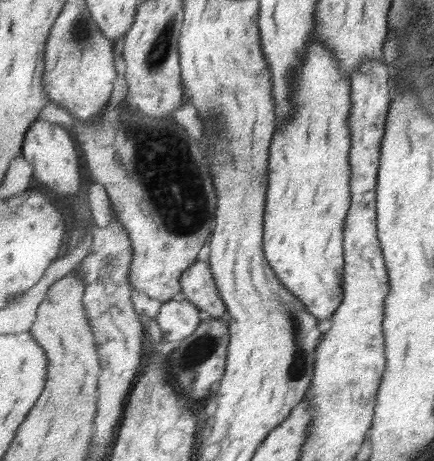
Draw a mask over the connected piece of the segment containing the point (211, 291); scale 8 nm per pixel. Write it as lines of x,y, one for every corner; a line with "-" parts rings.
194,261
193,265
184,271
179,282
185,301
192,303
203,317
220,319
226,313
209,269
209,261

